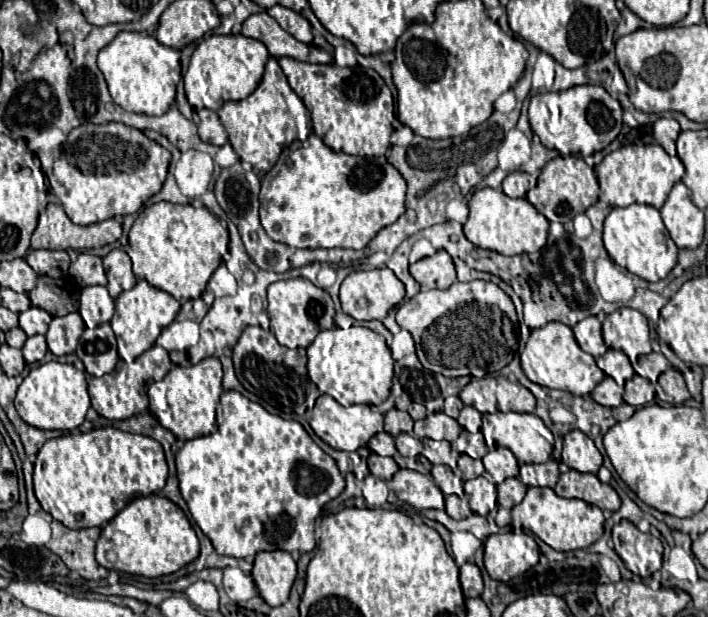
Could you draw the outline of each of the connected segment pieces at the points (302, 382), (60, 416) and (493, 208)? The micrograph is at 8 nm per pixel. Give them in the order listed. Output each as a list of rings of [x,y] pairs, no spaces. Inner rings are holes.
[[[248,326],[242,332],[242,336],[240,336],[240,340],[234,348],[232,360],[234,360],[234,368],[236,368],[236,376],[238,376],[240,384],[250,394],[260,398],[260,400],[252,400],[252,402],[258,402],[270,414],[276,414],[276,416],[282,416],[282,418],[288,418],[288,420],[298,420],[298,422],[304,420],[304,414],[306,414],[306,386],[310,384],[308,372],[306,372],[306,350],[304,348],[290,350],[286,346],[280,346],[276,336],[270,330],[262,330],[260,326]]]
[[[46,362],[38,368],[32,368],[30,374],[18,388],[16,410],[24,422],[42,430],[74,430],[84,422],[86,410],[90,408],[86,376],[76,370],[72,364]]]
[[[482,188],[476,190],[468,202],[470,216],[464,224],[466,238],[476,244],[478,248],[494,250],[504,256],[516,256],[516,254],[530,254],[538,252],[546,244],[548,236],[548,220],[532,204],[528,204],[526,198],[508,198],[502,190],[494,188]]]

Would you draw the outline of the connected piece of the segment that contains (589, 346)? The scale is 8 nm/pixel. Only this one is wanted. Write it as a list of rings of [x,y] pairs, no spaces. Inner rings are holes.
[[[588,316],[588,318],[584,318],[582,322],[578,322],[574,328],[574,336],[576,336],[576,342],[578,342],[578,346],[584,350],[584,352],[588,352],[588,354],[592,354],[592,356],[602,356],[608,348],[606,348],[606,344],[604,344],[604,340],[602,340],[602,330],[600,330],[600,320],[596,318],[596,316]]]

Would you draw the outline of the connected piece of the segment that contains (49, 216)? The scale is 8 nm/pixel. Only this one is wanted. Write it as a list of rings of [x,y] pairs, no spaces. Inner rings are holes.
[[[48,204],[44,210],[44,224],[32,234],[32,248],[48,250],[84,250],[100,248],[116,242],[122,236],[122,224],[114,218],[90,226],[74,224],[60,204]]]

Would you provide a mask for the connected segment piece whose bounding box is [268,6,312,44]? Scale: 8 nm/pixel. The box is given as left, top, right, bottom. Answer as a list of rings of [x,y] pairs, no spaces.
[[[272,6],[268,10],[268,14],[286,30],[290,32],[296,40],[304,42],[304,44],[310,44],[312,42],[312,28],[310,28],[310,22],[300,14],[300,12],[294,12],[286,6]]]

